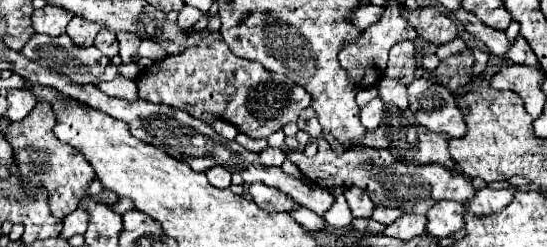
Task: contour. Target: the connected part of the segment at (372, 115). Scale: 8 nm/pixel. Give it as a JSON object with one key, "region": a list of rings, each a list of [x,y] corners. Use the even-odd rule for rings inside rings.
{"region":[[[375,97],[373,101],[369,101],[365,107],[361,107],[361,123],[373,131],[379,127],[383,117],[383,101],[379,97]]]}

